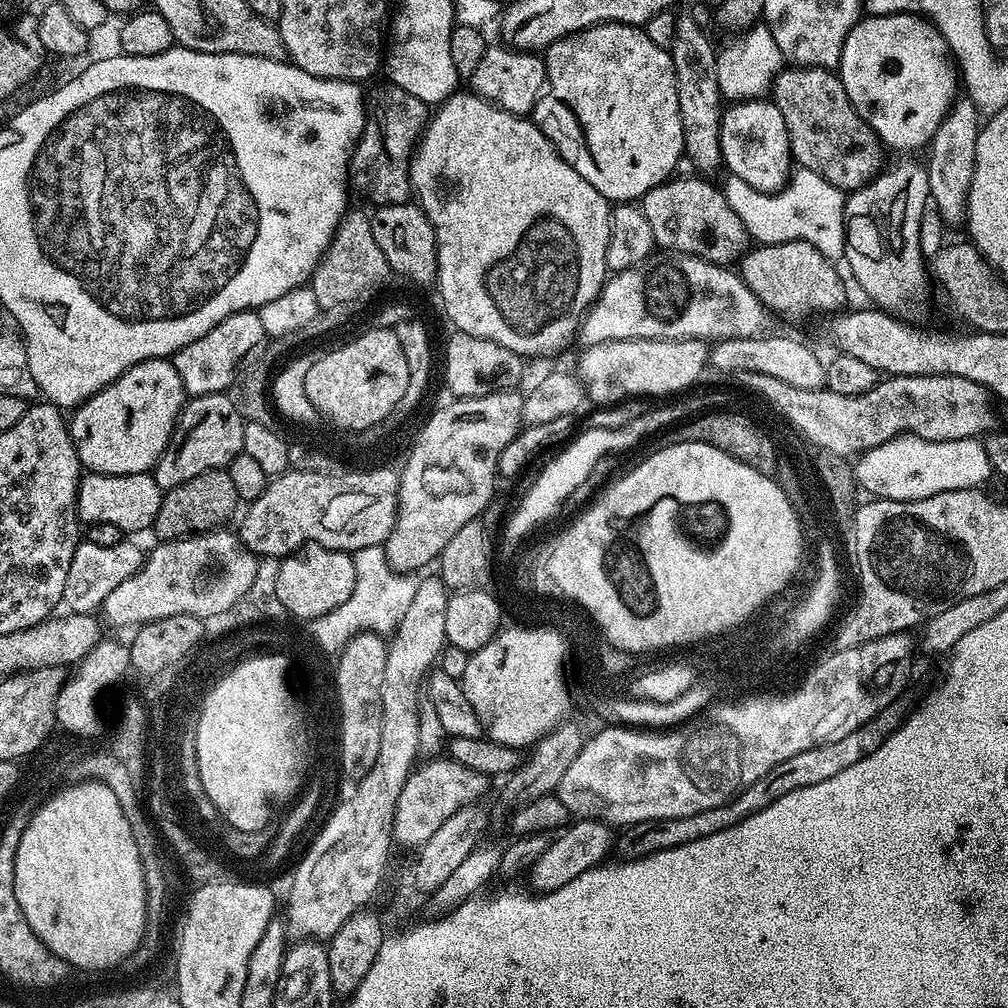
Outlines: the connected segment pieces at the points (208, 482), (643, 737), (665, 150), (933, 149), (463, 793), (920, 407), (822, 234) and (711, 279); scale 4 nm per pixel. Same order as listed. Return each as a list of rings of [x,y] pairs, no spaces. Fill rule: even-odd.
[[[226,470],[198,474],[198,478],[190,478],[190,482],[182,482],[182,486],[174,486],[164,492],[162,506],[158,510],[154,525],[154,533],[156,532],[157,536],[155,539],[163,542],[219,529],[227,525],[224,523],[232,515],[237,515],[236,504],[238,505],[238,497],[234,482],[230,482],[230,474]]]
[[[895,632],[874,642],[833,651],[833,656],[823,657],[824,667],[809,669],[808,677],[793,692],[784,692],[781,696],[748,694],[727,702],[713,702],[691,719],[667,730],[604,726],[601,732],[593,736],[591,733],[585,739],[578,758],[570,762],[555,795],[573,817],[603,821],[609,826],[639,826],[653,821],[684,819],[729,804],[735,796],[754,786],[754,782],[770,774],[774,766],[786,762],[786,758],[810,750],[810,746],[838,742],[838,738],[846,738],[850,730],[858,730],[858,726],[874,718],[886,706],[897,703],[912,672],[914,640],[910,637],[908,632]]]
[[[595,24],[592,28],[587,28],[581,32],[576,32],[573,36],[564,36],[556,40],[546,50],[546,63],[548,65],[548,82],[546,85],[546,96],[552,99],[552,104],[541,102],[532,109],[530,116],[535,124],[540,127],[542,134],[550,138],[550,142],[556,147],[556,153],[565,160],[570,167],[578,170],[598,194],[602,194],[609,202],[636,202],[654,186],[663,184],[677,171],[676,163],[680,156],[685,155],[684,131],[682,130],[682,114],[678,110],[678,86],[676,85],[676,75],[672,65],[672,53],[669,49],[657,46],[650,42],[650,38],[644,33],[643,27],[634,24]]]
[[[960,98],[953,103],[952,109],[938,126],[927,145],[928,164],[926,179],[931,203],[942,214],[945,225],[963,225],[968,215],[968,191],[972,185],[972,175],[976,165],[976,143],[982,127],[982,113],[969,98]]]
[[[432,758],[424,763],[408,775],[406,786],[402,786],[392,823],[393,841],[399,847],[401,844],[413,850],[423,848],[430,834],[434,834],[434,830],[438,830],[438,826],[442,826],[450,814],[458,814],[458,810],[483,801],[490,784],[489,777],[483,776],[478,770],[469,770],[450,758]]]
[[[738,372],[737,375],[752,388],[759,389],[765,396],[771,397],[814,446],[845,458],[859,457],[861,454],[869,452],[874,446],[882,446],[882,442],[890,442],[890,438],[895,436],[907,434],[934,442],[950,442],[951,440],[978,438],[997,427],[996,416],[992,413],[991,402],[993,403],[993,401],[990,399],[988,389],[978,382],[970,382],[970,378],[888,376],[881,379],[868,392],[860,392],[856,396],[851,396],[832,392],[827,386],[814,390],[802,390],[799,386],[790,386],[790,382],[782,382],[779,378],[770,378],[766,374]]]
[[[797,167],[789,176],[787,184],[776,192],[754,190],[754,186],[746,186],[746,182],[742,182],[742,178],[734,175],[729,175],[727,179],[728,181],[722,184],[726,202],[730,202],[730,210],[734,210],[734,214],[738,214],[738,218],[742,218],[742,226],[746,226],[749,237],[757,245],[805,240],[810,242],[810,246],[817,248],[827,260],[833,262],[844,260],[844,202],[846,196],[839,188],[830,186],[830,182],[826,182],[826,178],[814,174],[814,170]]]
[[[661,251],[639,268],[609,275],[600,296],[580,321],[581,345],[607,340],[703,340],[761,335],[764,304],[731,267],[711,264],[697,256]]]

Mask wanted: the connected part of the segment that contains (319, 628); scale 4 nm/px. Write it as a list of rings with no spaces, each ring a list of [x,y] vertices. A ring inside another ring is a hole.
[[[366,546],[362,550],[351,553],[354,562],[354,594],[338,606],[330,614],[315,617],[311,626],[315,629],[316,636],[323,644],[331,647],[335,643],[348,644],[362,632],[377,634],[391,634],[402,622],[402,614],[414,602],[417,581],[411,575],[398,572],[388,565],[388,559],[381,546]]]

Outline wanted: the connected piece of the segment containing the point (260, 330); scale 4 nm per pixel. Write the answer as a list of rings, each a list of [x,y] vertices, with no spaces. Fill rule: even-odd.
[[[259,311],[235,312],[222,318],[214,330],[206,330],[202,338],[190,342],[190,346],[182,346],[182,350],[171,357],[171,362],[189,397],[227,393],[237,383],[235,380],[263,354],[267,344],[270,344],[270,338],[262,326]]]

